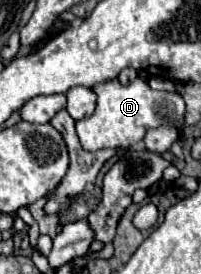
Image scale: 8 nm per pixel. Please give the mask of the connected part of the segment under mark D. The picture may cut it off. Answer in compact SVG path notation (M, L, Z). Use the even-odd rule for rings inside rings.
M117 79L101 83L101 101L97 101L97 109L91 117L77 121L77 135L81 147L87 151L99 151L107 147L129 147L143 139L143 135L161 125L173 125L177 119L183 117L185 101L177 93L155 91L143 79L135 79L129 85L121 85Z

